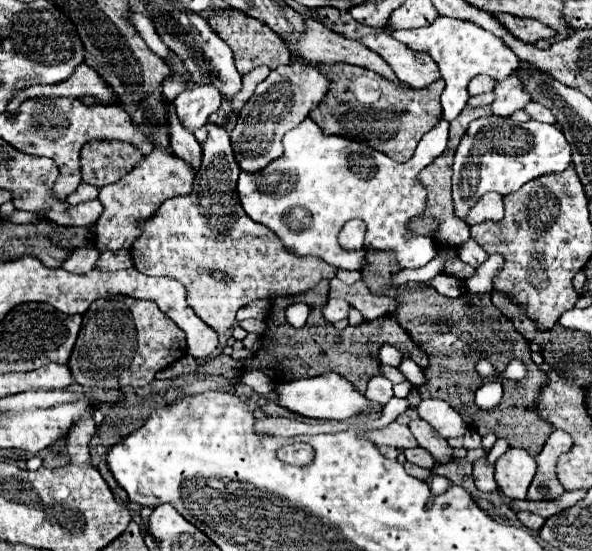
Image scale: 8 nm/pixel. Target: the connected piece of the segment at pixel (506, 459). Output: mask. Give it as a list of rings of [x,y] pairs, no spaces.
[[[509,449],[495,463],[495,481],[505,497],[525,499],[535,471],[537,463],[525,449]]]

